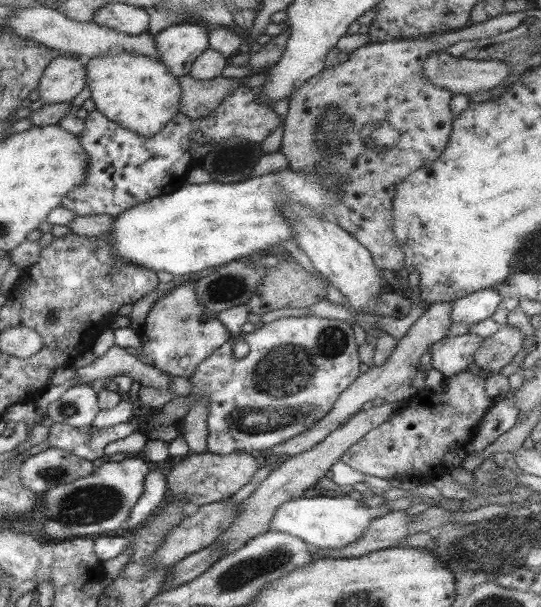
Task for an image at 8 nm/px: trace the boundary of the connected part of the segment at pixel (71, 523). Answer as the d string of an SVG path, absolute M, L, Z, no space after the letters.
M128 455L122 461L98 463L92 475L73 483L51 487L45 492L44 531L55 541L61 541L123 529L144 491L144 480L151 468L152 464L144 457Z

